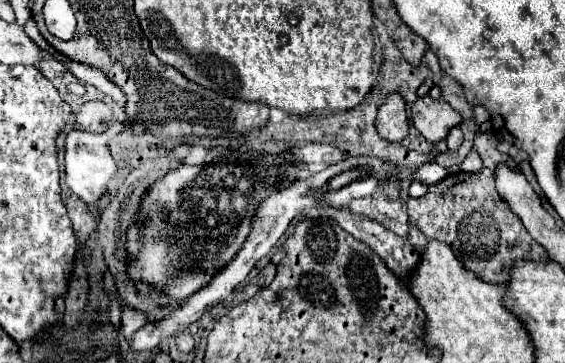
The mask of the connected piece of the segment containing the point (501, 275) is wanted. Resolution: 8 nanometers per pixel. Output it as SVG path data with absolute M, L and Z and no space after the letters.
M479 133L475 137L475 147L483 147L483 169L477 173L455 173L445 177L441 183L429 185L427 195L419 199L409 199L409 219L419 227L427 239L443 241L451 247L455 257L487 283L501 285L509 279L509 267L517 259L545 261L547 251L533 241L525 231L519 217L509 209L507 201L497 195L495 189L495 169L499 163L519 171L517 163L497 151L497 139L491 133Z

